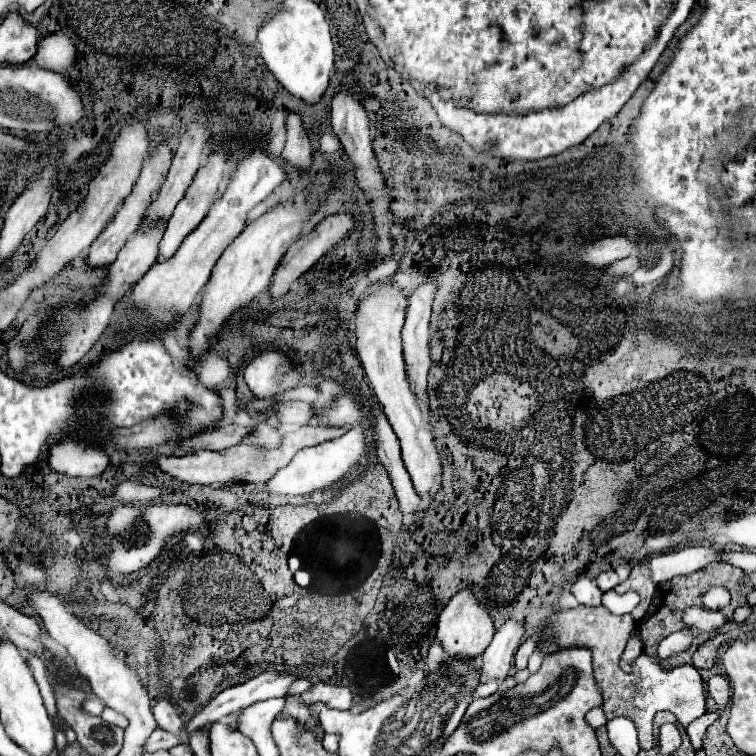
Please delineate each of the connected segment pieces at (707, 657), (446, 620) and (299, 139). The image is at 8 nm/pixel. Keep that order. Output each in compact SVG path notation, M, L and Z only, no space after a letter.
M727 633L727 635L717 635L717 637L705 641L705 643L695 651L695 655L693 655L693 665L695 665L697 669L713 669L715 663L717 663L717 651L719 651L725 643L729 643L731 639L733 639L733 637Z
M469 589L459 591L453 597L453 601L449 601L439 615L437 641L441 643L441 647L445 649L445 653L449 657L455 657L459 661L473 661L473 659L481 657L483 651L489 647L493 633L495 633L495 629L493 629L493 621L489 617L487 609L479 605L479 601L475 599L475 595Z
M289 113L287 117L287 143L281 153L281 159L293 165L299 173L305 173L313 163L313 149L307 139L307 131L301 125L299 115Z

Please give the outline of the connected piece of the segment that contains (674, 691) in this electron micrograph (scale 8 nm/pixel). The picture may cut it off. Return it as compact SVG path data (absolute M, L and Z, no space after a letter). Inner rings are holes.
M579 605L573 609L561 609L553 617L547 617L543 621L541 629L535 633L535 637L537 637L537 649L543 655L555 653L553 645L559 649L569 649L569 647L591 649L593 675L595 675L597 687L601 689L601 695L603 695L605 717L607 719L613 719L613 717L631 719L639 731L639 747L641 749L655 747L653 717L657 711L671 711L683 727L687 727L693 721L687 729L687 735L689 735L689 739L693 739L693 747L701 749L703 735L705 735L707 727L715 721L715 713L705 713L705 689L703 689L703 679L701 679L699 671L693 665L681 665L671 671L665 671L659 665L659 659L653 659L645 653L641 653L635 659L633 671L630 673L621 671L619 657L621 657L633 629L635 629L635 621L631 615L613 615L603 605L597 605L597 607ZM641 685L649 685L649 687L641 687ZM653 685L657 685L657 687L653 687Z

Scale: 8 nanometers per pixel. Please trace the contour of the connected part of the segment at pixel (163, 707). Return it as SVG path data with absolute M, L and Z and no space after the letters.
M161 697L161 699L157 701L157 705L153 707L153 715L155 715L157 727L175 733L175 735L181 739L181 743L187 743L187 745L189 745L189 737L191 737L191 735L189 735L187 729L185 729L185 721L179 719L173 703L171 703L167 697Z

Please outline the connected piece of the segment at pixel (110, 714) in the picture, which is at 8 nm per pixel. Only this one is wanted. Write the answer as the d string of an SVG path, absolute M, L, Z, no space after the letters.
M105 707L105 709L103 710L101 718L105 722L121 727L123 729L125 729L128 726L128 720L122 714L108 707Z

